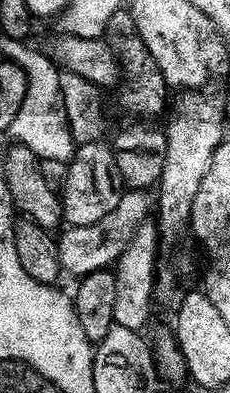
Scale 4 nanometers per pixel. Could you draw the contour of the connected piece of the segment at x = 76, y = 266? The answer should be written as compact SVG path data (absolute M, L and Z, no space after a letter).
M126 189L121 195L119 204L115 204L115 208L111 208L111 212L103 216L103 220L95 224L69 226L62 229L57 238L57 258L61 262L62 271L66 275L84 276L96 270L112 267L132 242L135 232L146 225L148 218L145 217L148 214L150 217L150 195L144 190Z

